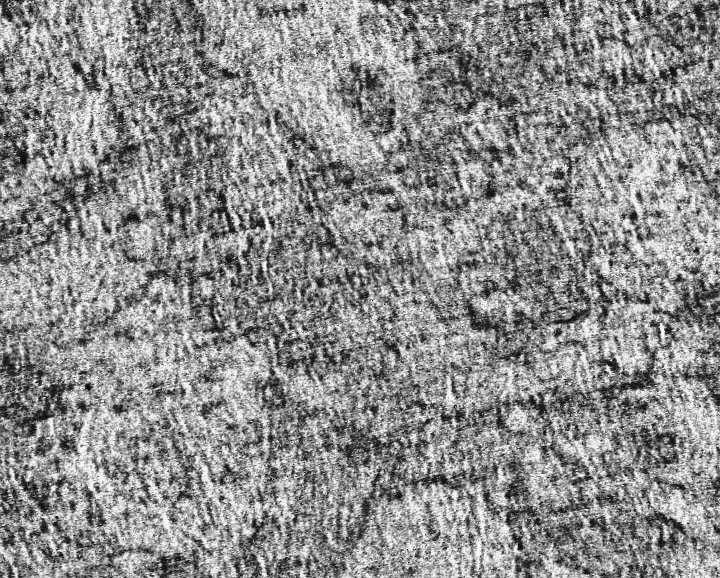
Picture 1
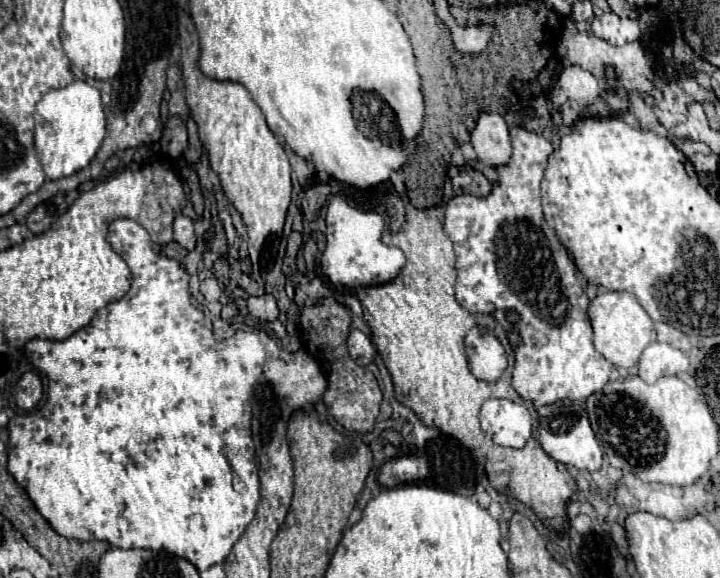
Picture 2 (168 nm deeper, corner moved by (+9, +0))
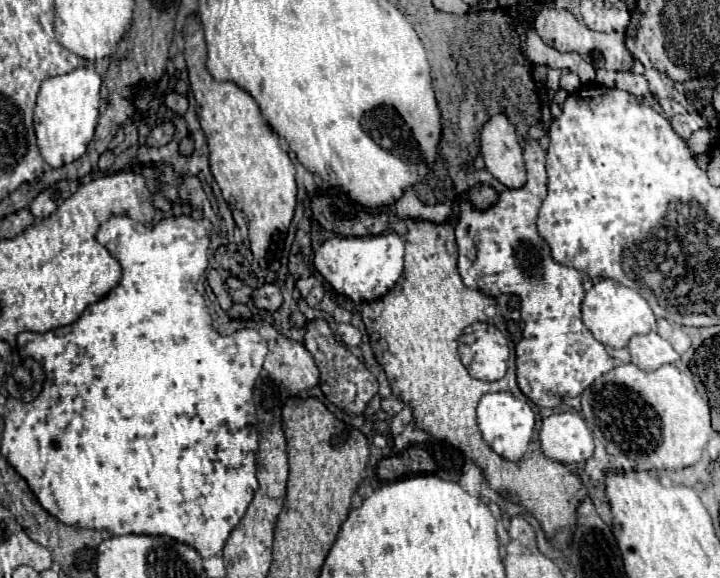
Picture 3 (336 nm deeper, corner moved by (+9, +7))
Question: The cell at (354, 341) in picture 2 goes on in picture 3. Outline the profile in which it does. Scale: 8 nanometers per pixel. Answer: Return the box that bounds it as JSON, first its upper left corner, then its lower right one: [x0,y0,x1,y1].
[337,324,361,346]

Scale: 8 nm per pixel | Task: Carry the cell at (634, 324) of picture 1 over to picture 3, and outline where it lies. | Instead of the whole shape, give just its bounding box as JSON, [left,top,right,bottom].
[581,280,655,350]

